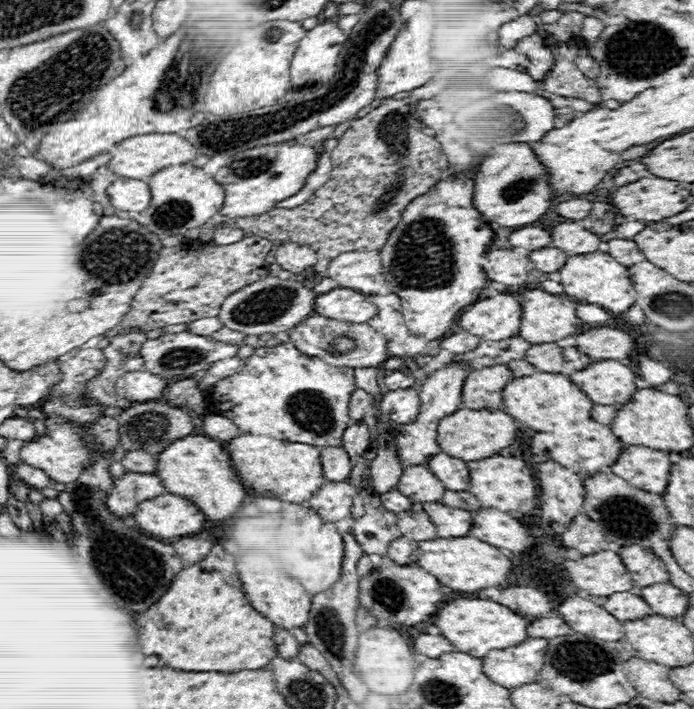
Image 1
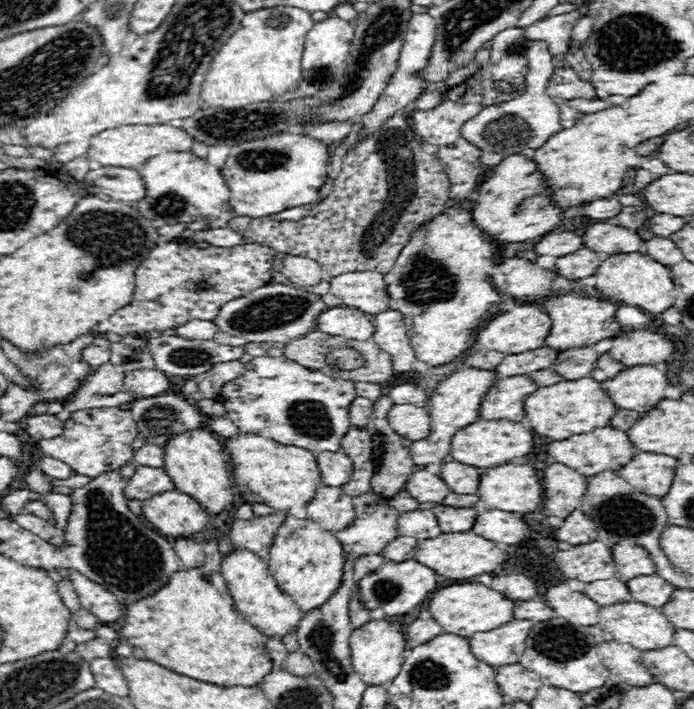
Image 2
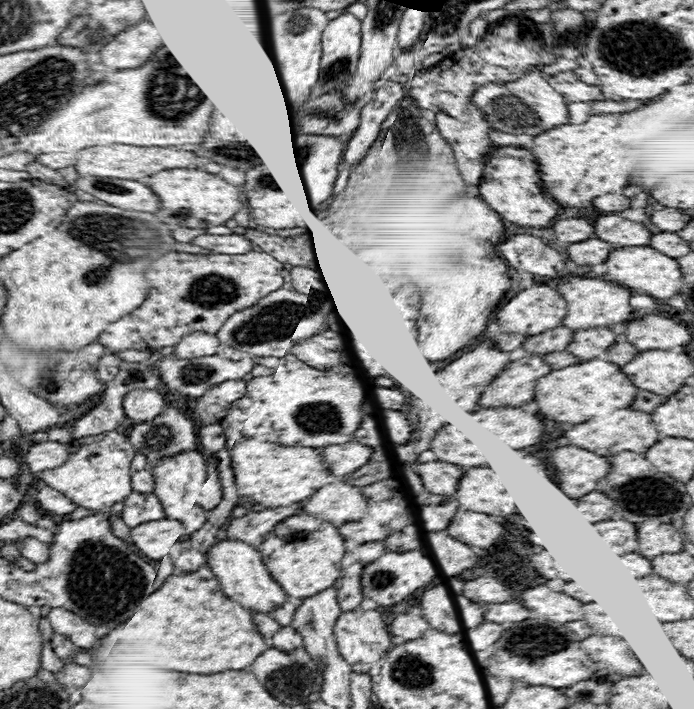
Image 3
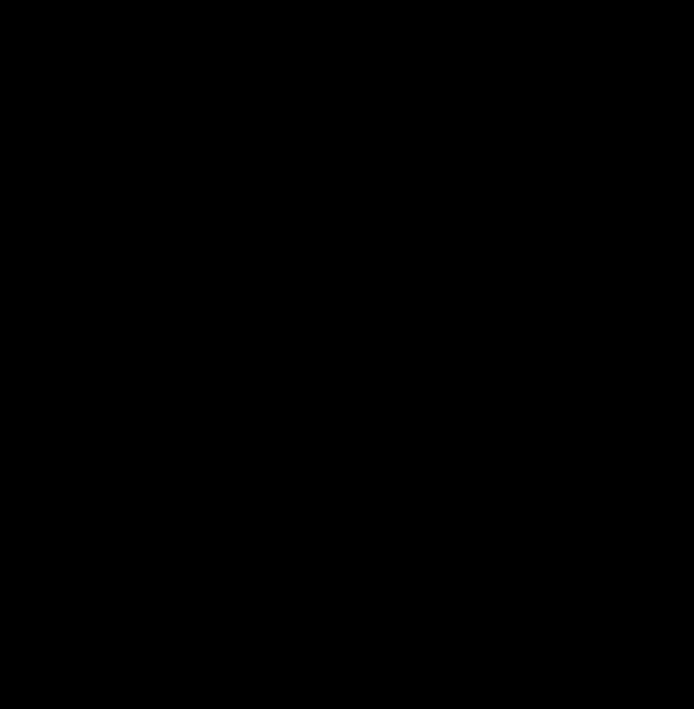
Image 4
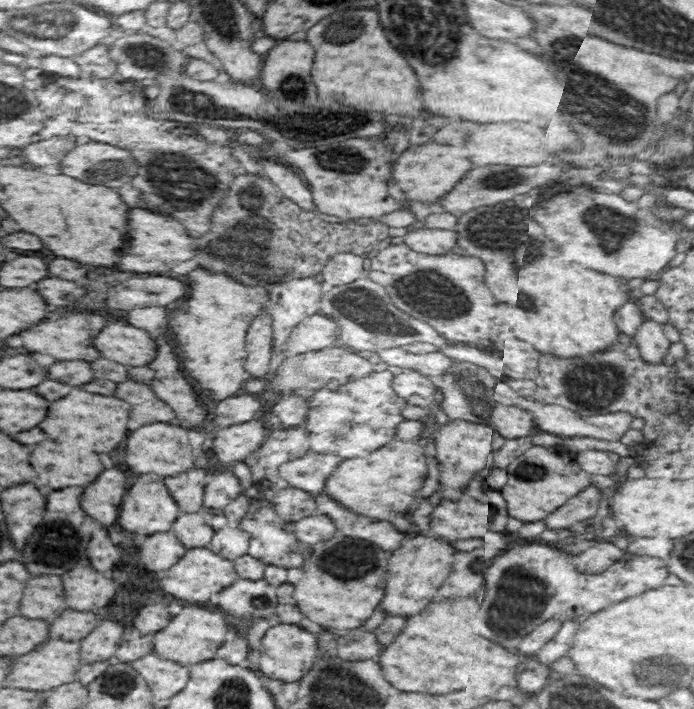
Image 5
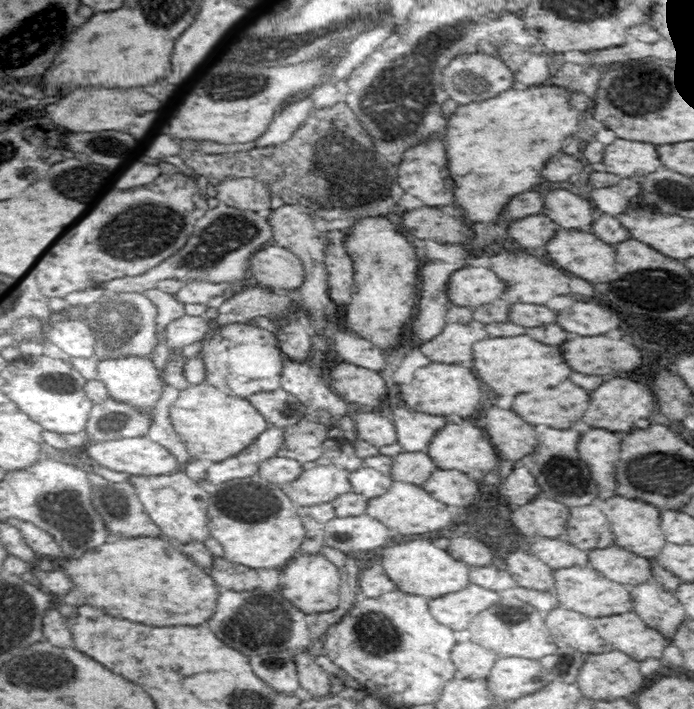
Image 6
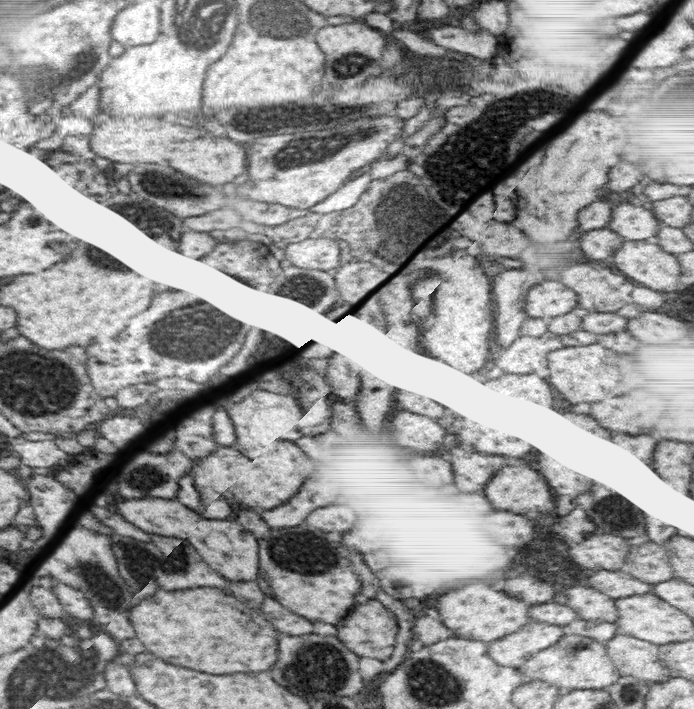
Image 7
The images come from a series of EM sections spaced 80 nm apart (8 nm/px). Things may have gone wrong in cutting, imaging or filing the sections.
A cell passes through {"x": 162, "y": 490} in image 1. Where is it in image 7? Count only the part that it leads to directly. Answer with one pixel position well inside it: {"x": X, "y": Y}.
{"x": 142, "y": 473}

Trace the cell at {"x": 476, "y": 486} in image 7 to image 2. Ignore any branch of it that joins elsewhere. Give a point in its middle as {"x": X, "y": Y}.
{"x": 463, "y": 480}

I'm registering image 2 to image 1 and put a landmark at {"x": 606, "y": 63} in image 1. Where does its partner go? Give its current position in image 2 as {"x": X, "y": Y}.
{"x": 598, "y": 57}

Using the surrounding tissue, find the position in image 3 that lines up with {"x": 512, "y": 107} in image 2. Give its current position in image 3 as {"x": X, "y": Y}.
{"x": 510, "y": 88}

